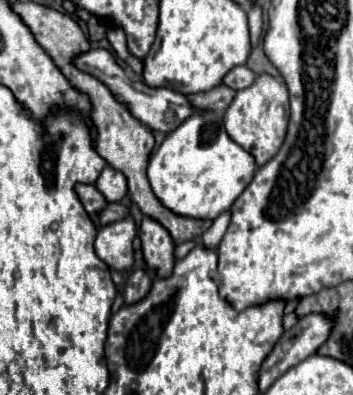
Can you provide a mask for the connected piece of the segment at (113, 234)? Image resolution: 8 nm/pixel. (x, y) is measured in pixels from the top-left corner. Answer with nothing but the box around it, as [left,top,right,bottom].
[94,218,136,272]

